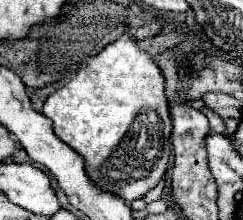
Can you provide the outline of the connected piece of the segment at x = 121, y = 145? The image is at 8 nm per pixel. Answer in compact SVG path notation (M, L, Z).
M121 35L117 41L109 43L99 55L95 55L87 67L83 67L69 83L53 91L43 105L43 115L53 121L53 131L71 149L75 149L85 159L87 175L107 191L121 195L125 201L135 201L143 197L151 187L159 183L167 171L169 157L173 153L171 145L171 117L167 111L167 97L163 87L163 73L155 65L153 57L143 51L133 35Z

